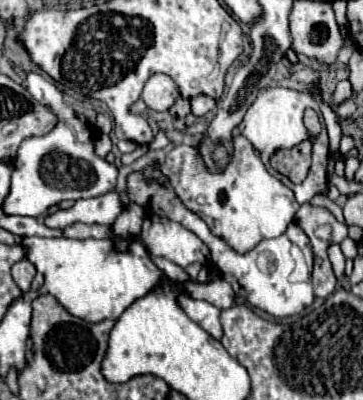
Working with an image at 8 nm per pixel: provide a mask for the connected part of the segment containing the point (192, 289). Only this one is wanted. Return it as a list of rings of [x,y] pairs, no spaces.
[[[217,278],[217,280],[213,280],[213,282],[204,284],[189,280],[187,284],[183,284],[183,288],[185,288],[185,292],[191,294],[193,298],[211,302],[213,306],[217,306],[217,308],[221,308],[221,310],[233,306],[233,302],[235,302],[233,288],[231,288],[229,282],[225,282],[223,278]]]

